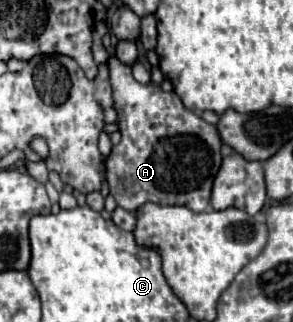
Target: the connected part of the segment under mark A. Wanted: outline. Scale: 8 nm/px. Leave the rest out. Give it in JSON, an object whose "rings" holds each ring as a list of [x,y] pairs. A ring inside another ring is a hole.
{"rings":[[[116,57],[108,59],[108,67],[112,79],[114,107],[118,113],[118,127],[122,133],[122,141],[116,147],[112,147],[112,153],[108,157],[108,185],[118,207],[134,213],[136,207],[142,207],[144,203],[158,203],[158,205],[184,205],[196,213],[206,211],[210,205],[210,189],[222,163],[220,155],[222,141],[216,127],[206,123],[194,111],[188,111],[174,91],[166,93],[162,91],[162,87],[154,83],[150,85],[138,83],[132,77],[132,69],[120,63]]]}

